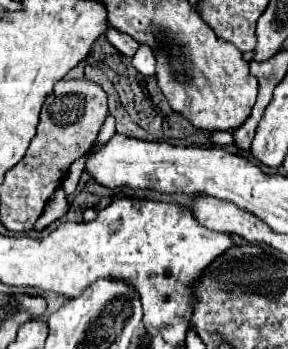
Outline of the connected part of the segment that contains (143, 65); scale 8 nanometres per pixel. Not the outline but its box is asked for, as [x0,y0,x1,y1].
[132,44,156,76]

